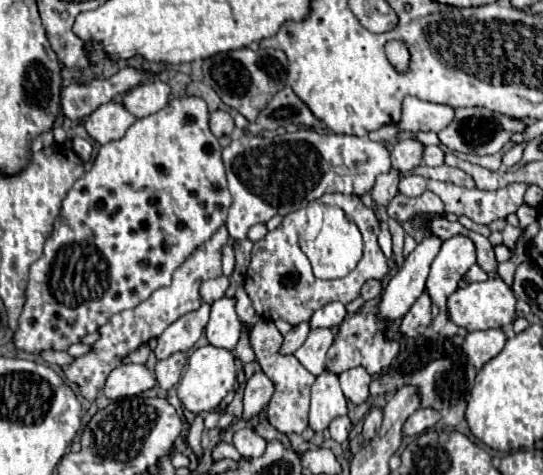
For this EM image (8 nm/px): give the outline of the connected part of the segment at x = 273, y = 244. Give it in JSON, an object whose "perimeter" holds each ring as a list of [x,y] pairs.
{"perimeter":[[[325,194],[323,202],[343,208],[343,212],[347,212],[347,218],[359,226],[359,232],[363,232],[363,242],[365,242],[363,258],[359,260],[357,268],[353,272],[349,272],[345,278],[339,278],[339,280],[315,278],[307,256],[299,248],[299,230],[301,230],[299,222],[295,222],[297,218],[293,212],[287,214],[283,218],[283,222],[275,230],[267,232],[265,238],[257,240],[251,250],[251,262],[249,262],[247,274],[245,274],[245,292],[251,298],[251,304],[257,312],[257,316],[261,316],[265,320],[281,318],[281,320],[287,320],[289,324],[297,326],[301,322],[307,322],[311,318],[311,314],[315,310],[323,308],[327,302],[339,300],[343,304],[349,304],[351,300],[355,300],[359,296],[359,290],[367,280],[371,280],[371,278],[381,280],[387,274],[387,258],[383,256],[383,252],[377,244],[379,222],[375,218],[375,212],[371,208],[363,206],[363,202],[357,196]]]}

